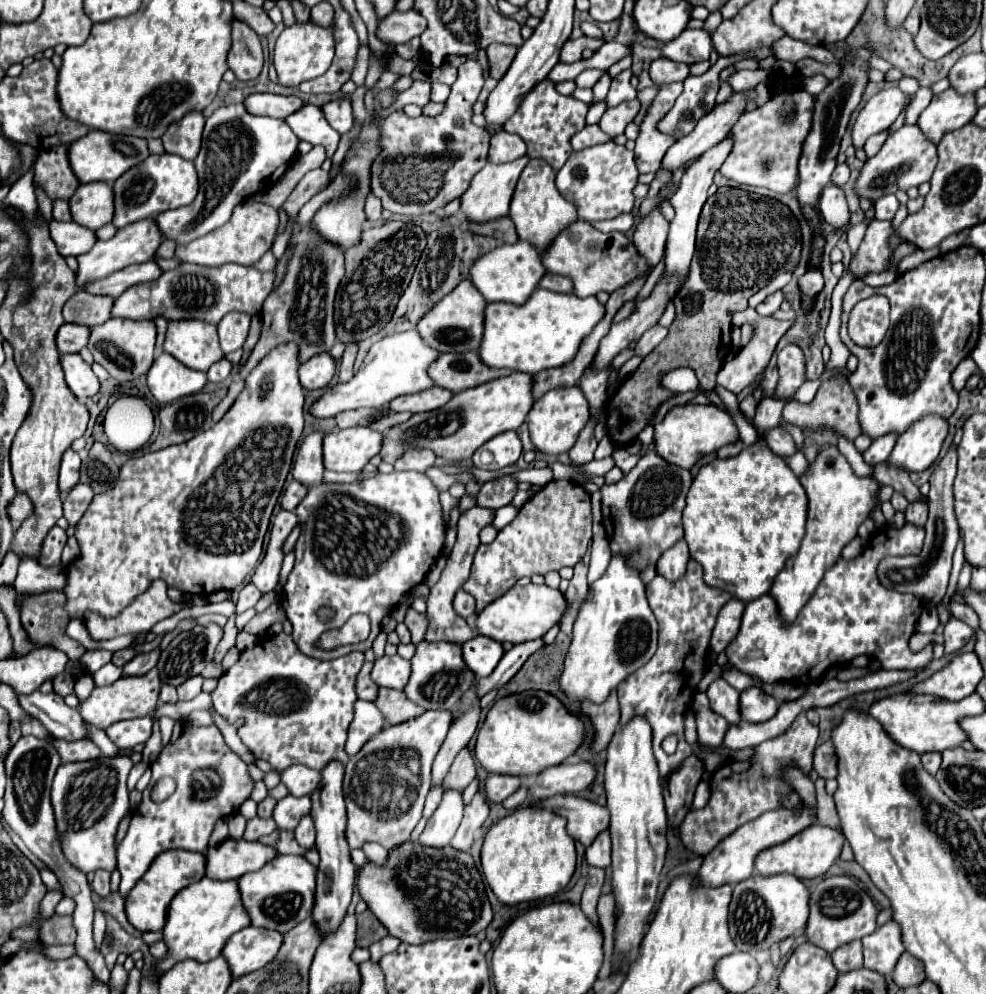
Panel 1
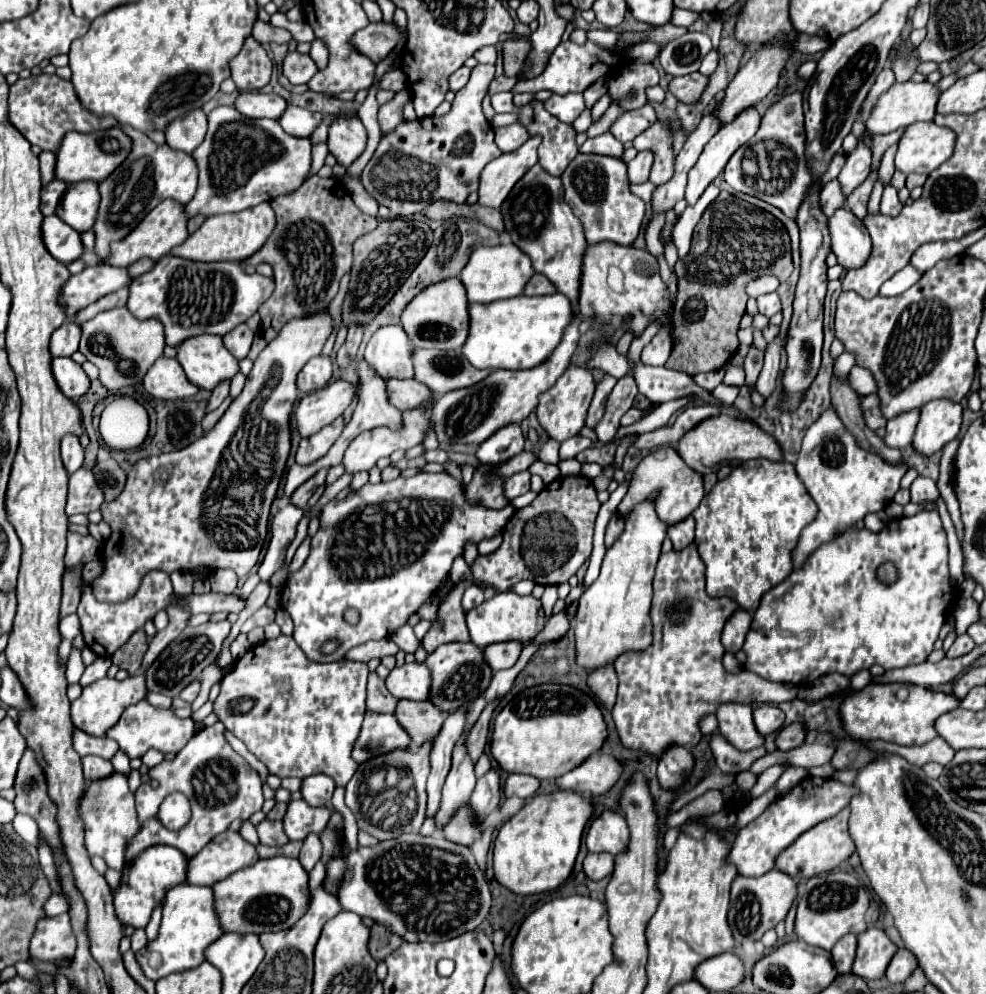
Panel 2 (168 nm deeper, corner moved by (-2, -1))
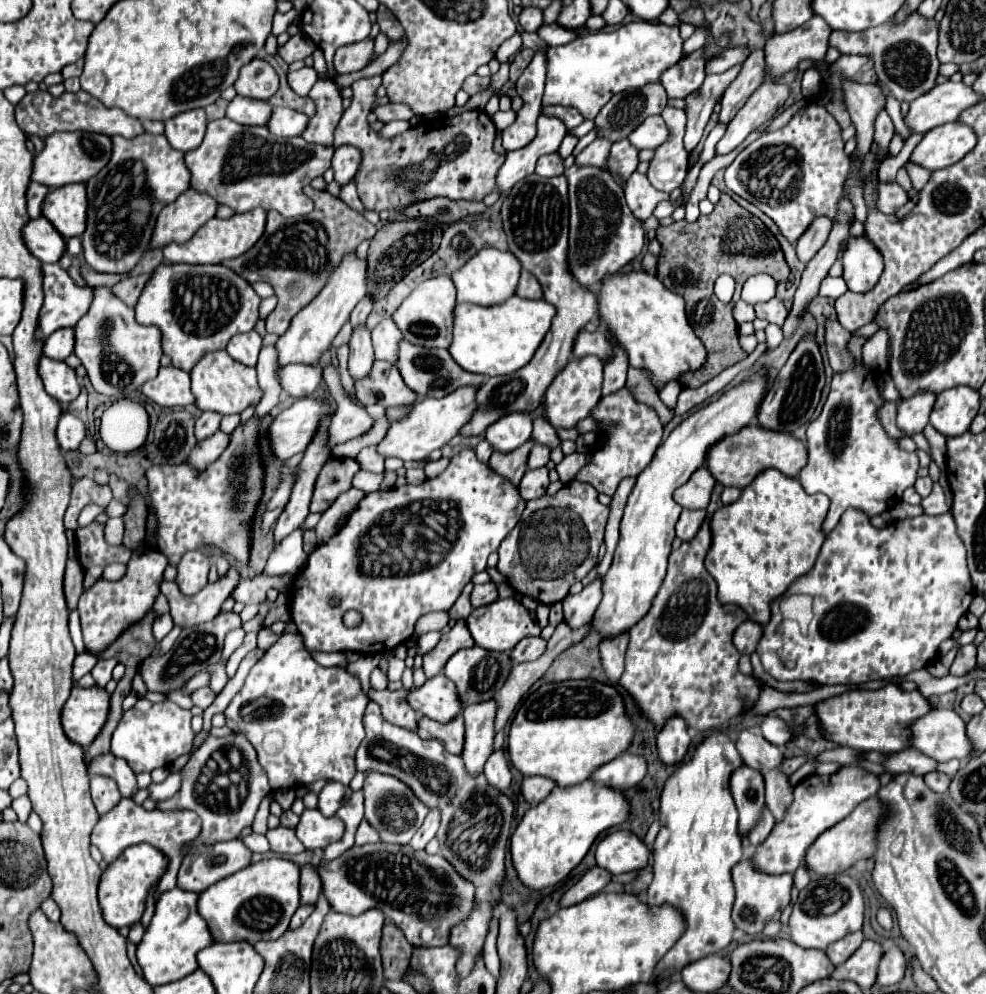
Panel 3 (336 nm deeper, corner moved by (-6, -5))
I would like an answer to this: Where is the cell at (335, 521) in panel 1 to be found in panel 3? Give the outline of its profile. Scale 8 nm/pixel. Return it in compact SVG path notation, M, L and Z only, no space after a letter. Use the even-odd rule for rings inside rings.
M461 449L441 475L425 479L421 485L403 485L365 495L335 537L317 545L289 587L293 623L297 625L305 647L309 651L327 653L357 651L373 655L393 651L399 643L413 637L415 623L421 615L429 611L449 611L455 605L463 587L475 573L487 567L487 557L499 549L499 543L517 525L523 509L525 501L521 499L519 489L495 473L487 463L481 463L475 449ZM413 563L425 563L425 573ZM331 597L341 599L341 605L331 607ZM349 609L359 611L365 625L369 611L381 611L381 627L389 623L389 629L359 629L359 625L357 629L345 627L343 615Z

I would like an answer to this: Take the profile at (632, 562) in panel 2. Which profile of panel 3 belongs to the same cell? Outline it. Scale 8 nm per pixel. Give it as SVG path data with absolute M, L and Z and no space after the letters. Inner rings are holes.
M761 367L743 383L721 393L719 399L687 415L657 447L651 463L639 473L625 505L621 537L615 549L613 565L605 575L603 599L591 621L593 629L599 631L603 637L613 637L627 631L649 611L651 601L665 577L671 541L675 539L675 523L681 513L681 507L677 507L677 503L673 501L673 491L687 483L689 477L705 465L707 453L715 443L739 433L753 421L761 401L765 399L767 381L769 371L767 367Z

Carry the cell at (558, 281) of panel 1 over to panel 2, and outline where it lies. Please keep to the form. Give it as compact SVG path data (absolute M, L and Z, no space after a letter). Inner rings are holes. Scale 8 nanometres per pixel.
M541 273L533 275L533 279L525 287L525 295L551 295L557 293L557 287Z

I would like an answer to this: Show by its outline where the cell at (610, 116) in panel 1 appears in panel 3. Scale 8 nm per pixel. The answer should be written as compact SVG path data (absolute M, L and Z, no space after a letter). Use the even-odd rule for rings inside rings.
M653 115L653 117L645 119L645 123L641 123L641 127L637 127L637 131L633 131L633 135L629 135L629 141L637 149L657 149L667 139L669 139L669 129L661 115Z

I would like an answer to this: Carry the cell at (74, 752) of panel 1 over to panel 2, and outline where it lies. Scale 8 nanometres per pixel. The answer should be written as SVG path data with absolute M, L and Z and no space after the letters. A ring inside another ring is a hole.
M97 755L81 757L81 765L83 765L85 779L103 779L105 775L113 773L113 765L107 759L101 759Z

